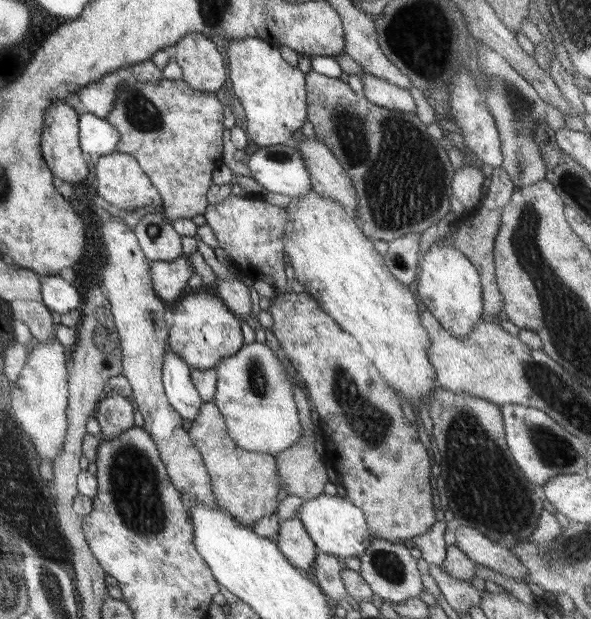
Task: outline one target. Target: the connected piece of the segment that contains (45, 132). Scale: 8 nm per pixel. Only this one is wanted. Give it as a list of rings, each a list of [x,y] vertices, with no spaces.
[[[65,99],[53,102],[43,116],[43,128],[40,135],[40,151],[51,175],[69,184],[78,184],[87,178],[88,169],[80,150],[77,112]]]

